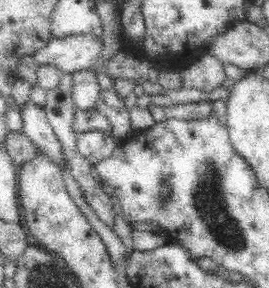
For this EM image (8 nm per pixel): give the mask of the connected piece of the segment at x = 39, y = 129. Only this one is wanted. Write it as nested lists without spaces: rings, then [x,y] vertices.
[[[29,102],[25,109],[21,109],[23,133],[31,139],[43,156],[46,156],[63,173],[70,170],[67,155],[63,152],[61,141],[57,139],[55,131],[44,108]]]

